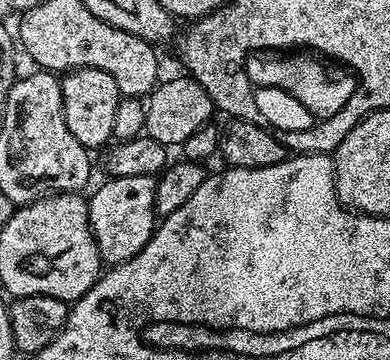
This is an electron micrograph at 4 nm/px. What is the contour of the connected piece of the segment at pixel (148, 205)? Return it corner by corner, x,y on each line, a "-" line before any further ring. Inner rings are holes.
152,174
147,176
119,176
118,178
106,177
105,183
94,192
88,195
89,203
89,227
93,233
95,244
99,248
99,256
102,263
109,266
118,266
127,260
131,260
131,256
138,254
147,244
147,240
151,240
155,229
155,188
157,187
157,179

